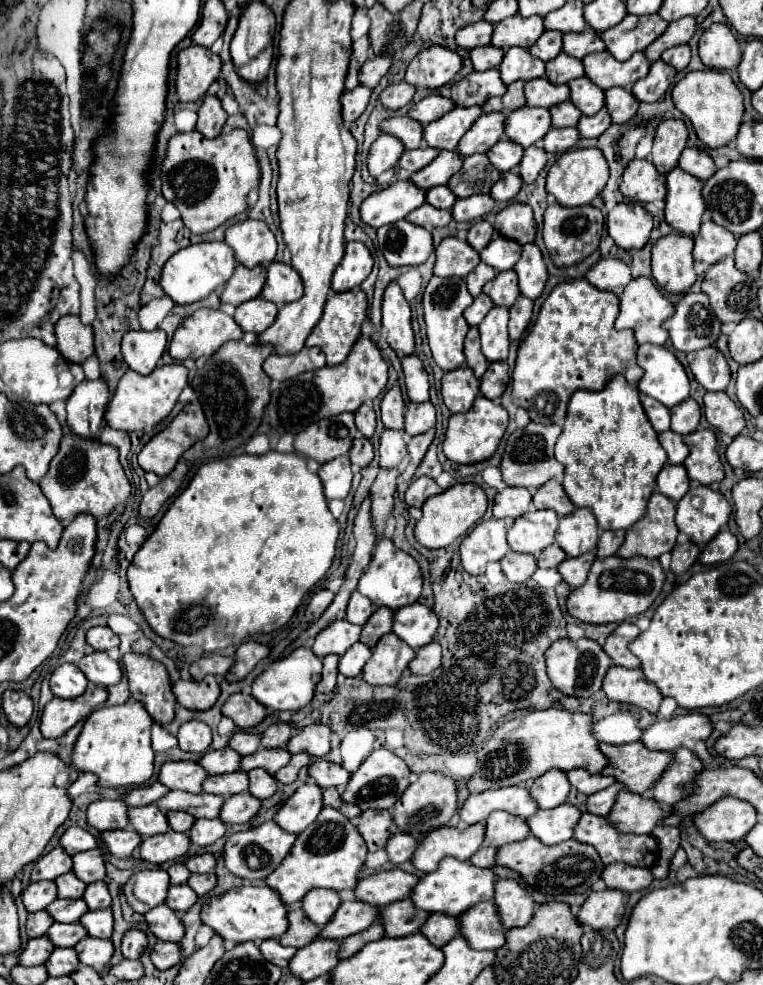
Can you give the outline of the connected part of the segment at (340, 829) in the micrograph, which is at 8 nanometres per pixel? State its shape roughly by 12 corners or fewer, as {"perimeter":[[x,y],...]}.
{"perimeter":[[324,807],[266,877],[286,905],[354,889],[366,843]]}

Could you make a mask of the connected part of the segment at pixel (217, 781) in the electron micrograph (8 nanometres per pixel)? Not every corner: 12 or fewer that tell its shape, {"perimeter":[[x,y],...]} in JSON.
{"perimeter":[[244,771],[206,777],[206,793],[230,797],[248,791]]}

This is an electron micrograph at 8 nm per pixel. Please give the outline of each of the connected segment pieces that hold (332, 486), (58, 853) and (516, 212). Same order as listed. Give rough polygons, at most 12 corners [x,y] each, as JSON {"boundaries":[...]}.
{"boundaries":[[[348,455],[320,465],[324,495],[344,499],[352,487]],[[52,849],[42,855],[30,879],[42,881],[70,873],[72,857]],[[524,203],[504,207],[494,229],[518,243],[536,235],[532,207]]]}

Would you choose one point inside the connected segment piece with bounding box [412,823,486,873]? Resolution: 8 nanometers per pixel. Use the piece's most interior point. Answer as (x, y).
(461, 843)

